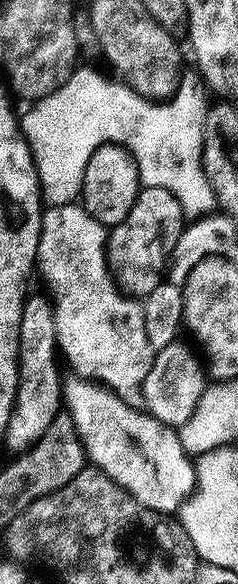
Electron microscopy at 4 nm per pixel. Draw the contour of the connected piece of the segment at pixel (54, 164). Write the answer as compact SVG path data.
M76 67L71 73L71 77L60 85L57 90L53 90L53 94L49 94L45 98L34 101L30 105L31 109L27 113L22 113L21 116L21 131L27 145L31 147L31 157L35 163L35 169L39 175L39 191L41 193L41 200L47 206L61 206L62 204L69 204L80 199L83 191L83 179L85 178L85 166L89 166L89 160L93 158L95 151L101 146L106 144L119 144L121 147L126 148L131 153L131 157L135 159L135 165L139 168L139 179L148 188L160 188L161 190L169 190L169 194L173 194L177 198L177 202L183 208L184 217L198 218L208 216L214 213L217 208L217 201L213 190L207 181L207 175L203 172L203 121L207 114L209 107L209 99L207 100L208 93L205 91L205 85L198 73L198 71L190 70L191 72L184 71L182 73L179 89L175 91L174 96L169 100L156 102L154 100L146 100L141 94L137 94L133 89L118 79L106 76L103 72L98 72L95 68L79 68Z

